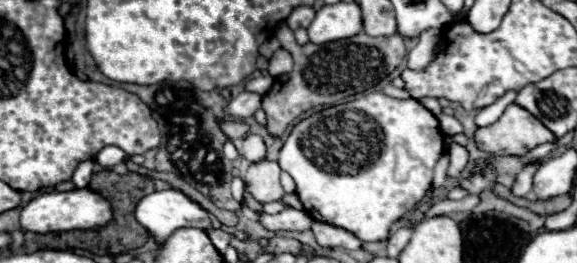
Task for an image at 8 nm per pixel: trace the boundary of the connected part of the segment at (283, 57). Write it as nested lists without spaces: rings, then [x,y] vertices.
[[[279,48],[279,50],[271,56],[271,60],[269,60],[269,74],[271,74],[273,78],[277,78],[277,76],[281,76],[281,74],[287,74],[291,68],[293,68],[293,58],[291,58],[291,54],[289,54],[287,50],[283,50],[283,48]]]

